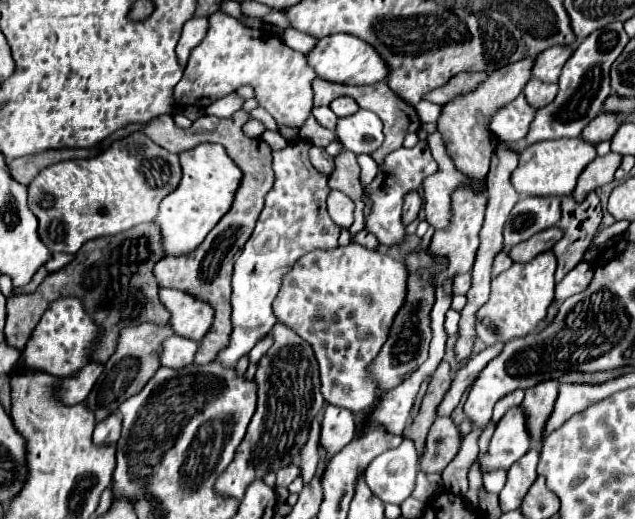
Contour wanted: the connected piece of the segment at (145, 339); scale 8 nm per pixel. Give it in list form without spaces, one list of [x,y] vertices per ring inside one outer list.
[[[142,323],[136,327],[122,329],[116,353],[108,359],[106,371],[102,373],[102,377],[98,379],[96,387],[92,389],[92,393],[88,395],[88,401],[86,401],[90,409],[96,409],[96,421],[102,421],[108,415],[116,413],[120,403],[126,401],[126,397],[132,397],[134,393],[142,391],[142,385],[146,385],[146,381],[150,381],[150,377],[154,377],[154,373],[158,371],[162,343],[170,335],[174,335],[174,331],[170,329],[168,323],[166,325]]]

